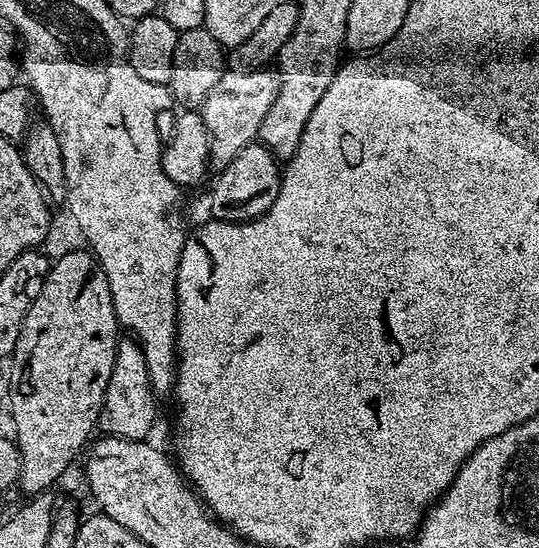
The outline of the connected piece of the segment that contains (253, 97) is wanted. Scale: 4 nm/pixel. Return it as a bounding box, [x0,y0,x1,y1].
[200,70,277,172]

